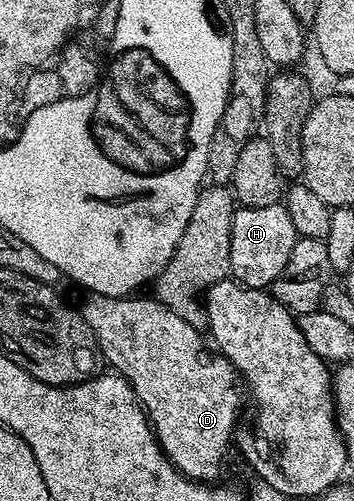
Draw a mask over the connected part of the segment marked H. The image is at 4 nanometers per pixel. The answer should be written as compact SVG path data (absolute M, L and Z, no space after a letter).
M281 202L259 207L239 206L232 217L230 275L243 287L269 288L284 273L292 245L300 238L289 211Z

